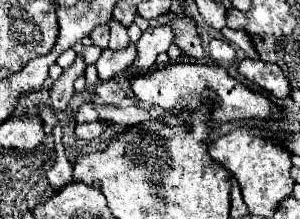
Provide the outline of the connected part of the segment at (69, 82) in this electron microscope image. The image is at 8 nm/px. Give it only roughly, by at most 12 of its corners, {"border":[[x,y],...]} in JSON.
{"border":[[83,58],[51,86],[51,106],[65,112],[75,92],[73,82],[85,74]]}

